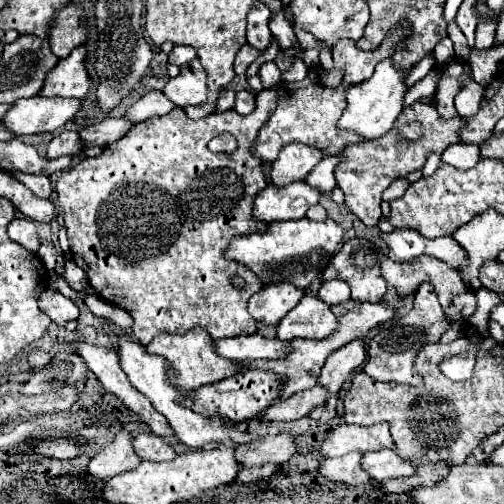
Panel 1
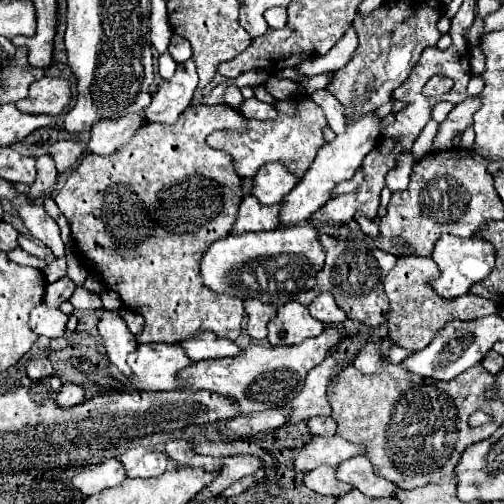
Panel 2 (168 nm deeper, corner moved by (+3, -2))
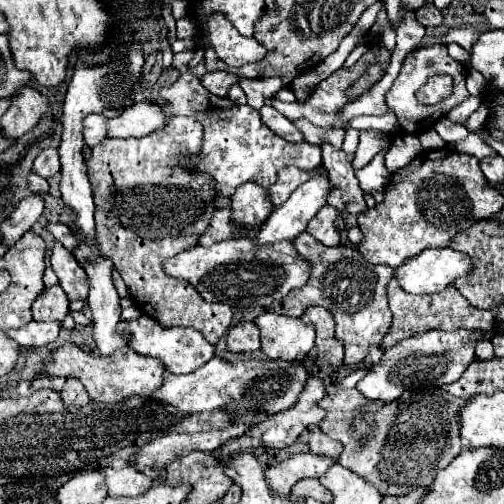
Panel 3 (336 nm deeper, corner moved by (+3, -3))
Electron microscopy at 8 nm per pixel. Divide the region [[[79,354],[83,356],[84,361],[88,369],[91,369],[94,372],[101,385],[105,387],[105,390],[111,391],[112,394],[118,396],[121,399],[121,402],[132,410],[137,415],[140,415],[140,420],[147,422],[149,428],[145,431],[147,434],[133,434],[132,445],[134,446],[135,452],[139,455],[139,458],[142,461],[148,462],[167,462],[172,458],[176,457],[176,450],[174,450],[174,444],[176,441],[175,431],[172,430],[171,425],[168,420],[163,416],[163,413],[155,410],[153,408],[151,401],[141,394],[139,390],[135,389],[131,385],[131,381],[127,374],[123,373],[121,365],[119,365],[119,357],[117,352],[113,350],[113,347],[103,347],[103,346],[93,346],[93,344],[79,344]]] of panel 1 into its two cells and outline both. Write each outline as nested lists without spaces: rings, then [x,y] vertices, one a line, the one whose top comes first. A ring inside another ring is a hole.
[[[79,344],[79,354],[83,356],[88,369],[91,369],[91,371],[94,372],[97,379],[99,379],[99,382],[101,382],[101,385],[105,387],[105,390],[111,391],[112,394],[115,394],[115,396],[118,396],[118,398],[121,399],[121,402],[123,402],[129,410],[132,410],[135,414],[140,415],[141,422],[145,420],[145,422],[149,424],[149,428],[147,428],[149,432],[160,436],[160,438],[168,441],[171,445],[174,445],[177,442],[175,431],[172,430],[169,421],[166,420],[163,413],[155,410],[151,401],[146,398],[144,394],[141,394],[139,390],[135,389],[133,385],[131,385],[131,381],[129,381],[127,374],[123,373],[121,365],[119,365],[119,357],[117,352],[113,350],[113,347],[93,346],[93,344]]]
[[[149,431],[145,432],[147,434],[139,434],[139,436],[136,433],[133,434],[132,441],[135,452],[142,461],[160,463],[170,461],[176,457],[174,445],[156,434]]]

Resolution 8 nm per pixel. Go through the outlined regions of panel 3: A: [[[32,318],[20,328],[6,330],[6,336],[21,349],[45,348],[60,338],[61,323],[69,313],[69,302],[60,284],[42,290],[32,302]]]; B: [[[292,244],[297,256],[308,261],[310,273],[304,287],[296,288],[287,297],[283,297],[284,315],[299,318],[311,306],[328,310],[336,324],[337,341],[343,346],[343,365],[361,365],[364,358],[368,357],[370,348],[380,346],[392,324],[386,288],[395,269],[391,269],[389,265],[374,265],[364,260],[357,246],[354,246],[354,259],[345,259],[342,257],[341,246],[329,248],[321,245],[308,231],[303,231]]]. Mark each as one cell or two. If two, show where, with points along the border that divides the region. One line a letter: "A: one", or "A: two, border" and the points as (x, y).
A: two, border (33, 320), (55, 321), (60, 324)
B: one

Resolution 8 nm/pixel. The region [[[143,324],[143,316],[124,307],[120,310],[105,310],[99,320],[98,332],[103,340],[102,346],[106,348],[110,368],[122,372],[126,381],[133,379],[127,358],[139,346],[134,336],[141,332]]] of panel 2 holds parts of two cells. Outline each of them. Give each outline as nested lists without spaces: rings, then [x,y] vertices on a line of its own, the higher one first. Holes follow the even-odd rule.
[[[124,307],[115,311],[117,315],[121,316],[121,320],[125,322],[133,336],[141,332],[141,328],[144,324],[143,316],[140,316],[137,312],[132,312],[132,310],[124,309]]]
[[[105,310],[99,320],[98,332],[99,336],[103,340],[102,346],[106,348],[105,351],[111,364],[110,368],[112,368],[112,370],[116,368],[118,372],[122,372],[122,374],[126,376],[126,381],[133,379],[133,373],[130,366],[128,366],[127,358],[131,352],[136,351],[136,348],[138,348],[139,344],[135,342],[132,332],[130,332],[125,322],[121,320],[121,316],[117,315],[115,310]]]

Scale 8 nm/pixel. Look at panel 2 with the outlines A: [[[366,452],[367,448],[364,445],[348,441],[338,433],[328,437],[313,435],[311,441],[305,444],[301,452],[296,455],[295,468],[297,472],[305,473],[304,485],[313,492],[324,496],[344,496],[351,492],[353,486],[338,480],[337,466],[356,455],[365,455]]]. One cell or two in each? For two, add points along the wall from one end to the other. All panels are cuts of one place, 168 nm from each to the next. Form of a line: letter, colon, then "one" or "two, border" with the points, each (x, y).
A: two, border (336, 467), (331, 464), (321, 464), (304, 472)

